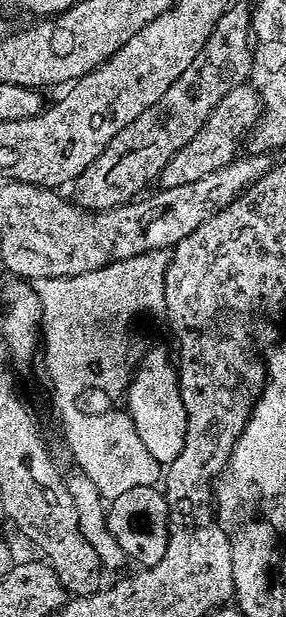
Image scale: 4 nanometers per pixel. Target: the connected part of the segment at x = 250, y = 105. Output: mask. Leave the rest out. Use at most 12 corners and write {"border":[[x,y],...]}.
{"border":[[247,83],[222,98],[160,172],[182,186],[226,166],[262,115]]}

